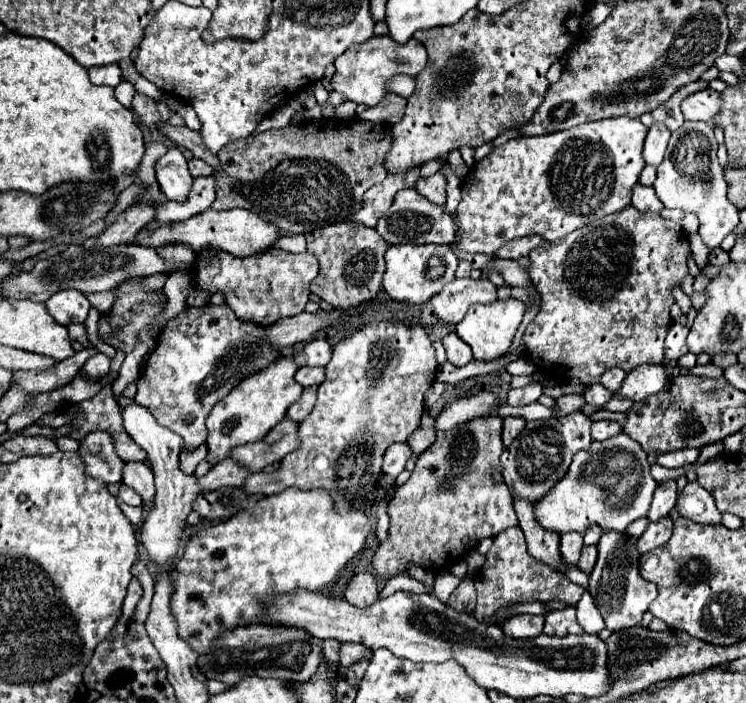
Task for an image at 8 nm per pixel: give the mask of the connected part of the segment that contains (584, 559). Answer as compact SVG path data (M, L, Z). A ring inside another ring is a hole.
M592 545L592 547L584 547L584 549L582 549L582 557L580 557L580 561L578 561L578 567L580 567L584 573L590 573L592 567L594 567L594 563L596 563L596 547L594 547L594 545Z

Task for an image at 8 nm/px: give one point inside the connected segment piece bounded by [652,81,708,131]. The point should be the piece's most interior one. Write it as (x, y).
(669, 114)

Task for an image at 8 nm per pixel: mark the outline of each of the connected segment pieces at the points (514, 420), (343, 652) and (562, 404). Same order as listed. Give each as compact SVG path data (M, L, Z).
M506 417L506 419L504 419L502 439L504 439L504 445L506 445L506 447L516 439L516 435L524 429L524 425L526 425L526 421L524 421L522 417Z
M344 643L340 647L340 667L348 669L352 663L356 663L356 659L364 659L370 655L372 655L372 649L364 647L362 643Z
M562 395L560 399L556 399L556 405L552 409L552 417L564 417L564 415L570 415L574 411L580 411L584 409L586 401L584 401L584 395Z

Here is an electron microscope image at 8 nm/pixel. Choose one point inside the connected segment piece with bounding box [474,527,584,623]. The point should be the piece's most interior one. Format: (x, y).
(510, 575)

